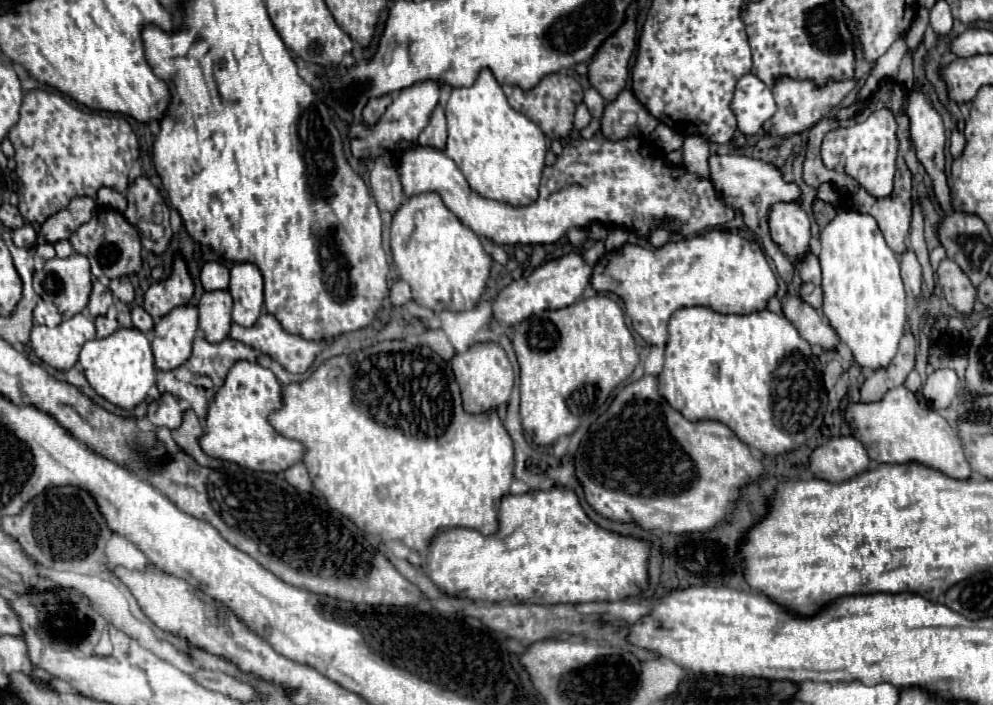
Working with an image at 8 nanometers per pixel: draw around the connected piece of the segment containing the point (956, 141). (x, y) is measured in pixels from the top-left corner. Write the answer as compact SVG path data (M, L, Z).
M953 132L953 136L951 136L951 144L949 144L949 152L951 152L951 156L953 158L959 158L961 156L961 152L963 152L963 148L965 148L965 136L961 134L961 132Z

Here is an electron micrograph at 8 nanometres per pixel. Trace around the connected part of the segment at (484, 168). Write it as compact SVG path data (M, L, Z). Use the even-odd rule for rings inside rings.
M483 70L473 86L453 88L445 104L445 116L449 130L445 154L455 160L471 190L511 206L527 206L537 200L547 152L545 134L533 120L509 106L503 88L489 70Z

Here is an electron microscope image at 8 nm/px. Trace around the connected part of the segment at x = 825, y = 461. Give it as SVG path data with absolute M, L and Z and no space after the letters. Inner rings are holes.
M853 436L831 438L811 454L811 474L829 482L845 482L863 470L869 470L865 446Z

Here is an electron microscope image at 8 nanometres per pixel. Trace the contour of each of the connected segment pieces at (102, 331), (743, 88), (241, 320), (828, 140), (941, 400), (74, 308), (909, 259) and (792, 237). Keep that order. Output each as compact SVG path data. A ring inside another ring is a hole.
M107 312L105 316L99 316L95 320L95 326L97 326L97 336L99 338L107 338L109 334L113 334L119 328L117 318L115 318L115 312Z
M745 74L735 86L731 110L737 118L737 128L743 134L757 134L759 128L775 114L777 104L771 88L767 88L757 76Z
M251 262L235 264L231 268L229 292L233 296L233 322L239 326L253 326L263 312L263 276Z
M887 108L873 112L865 122L849 128L835 128L825 134L821 144L821 158L829 170L843 172L855 178L871 196L885 198L893 190L895 158L897 158L897 126Z
M937 370L927 376L923 386L925 400L933 408L949 408L953 398L957 396L957 374L953 370Z
M71 254L69 258L51 258L45 262L41 272L35 272L33 276L33 286L35 292L45 300L45 302L53 302L63 318L71 318L75 314L79 314L87 302L89 302L89 294L91 294L91 266L87 262L87 258L83 258L81 254Z
M905 250L903 254L897 254L901 264L901 278L905 284L905 292L909 298L917 298L921 294L921 266L917 262L917 256L913 250Z
M777 202L771 206L769 230L773 242L777 242L791 260L801 258L809 250L809 216L801 202Z

